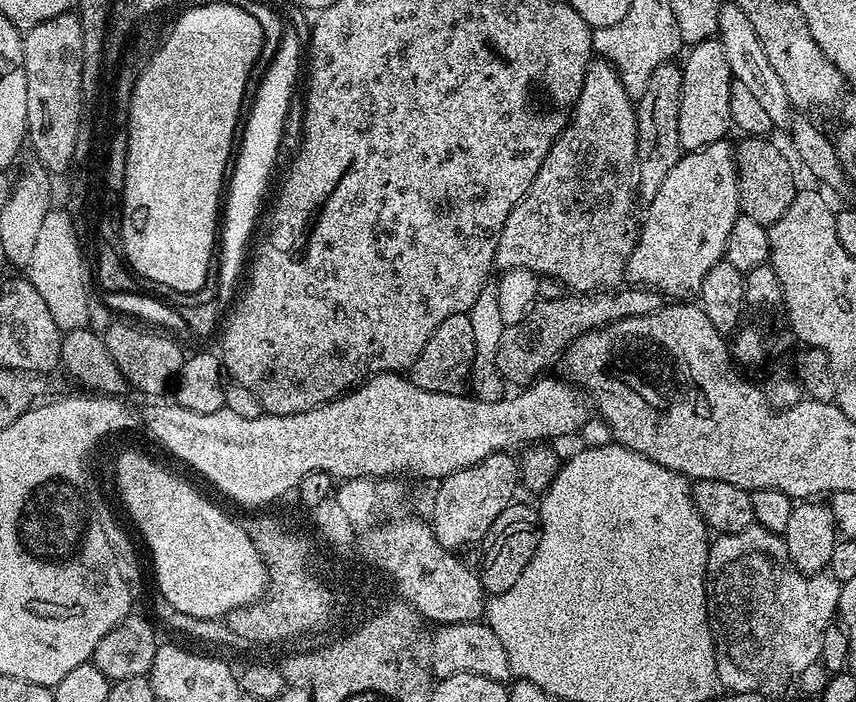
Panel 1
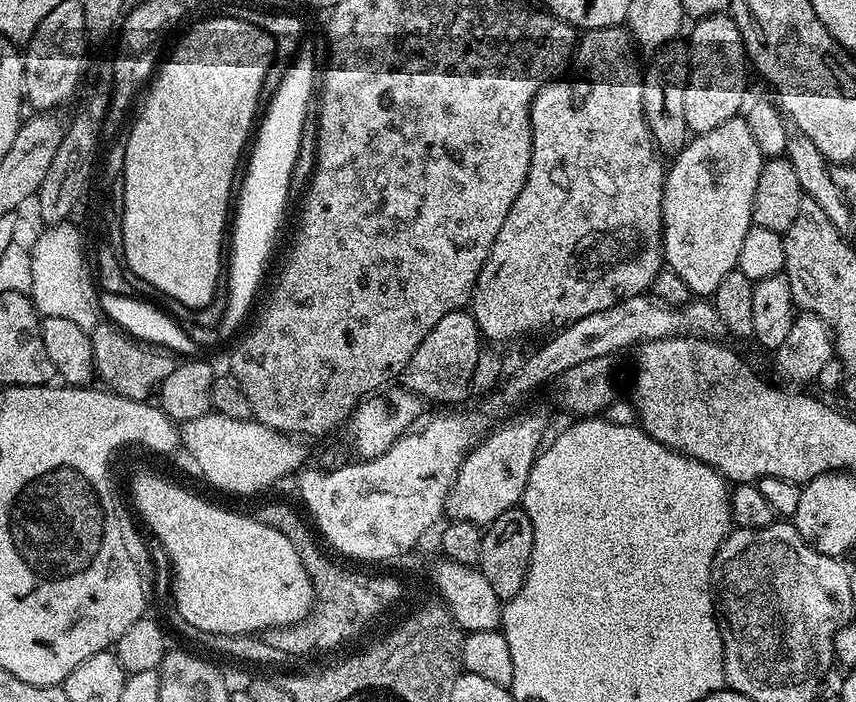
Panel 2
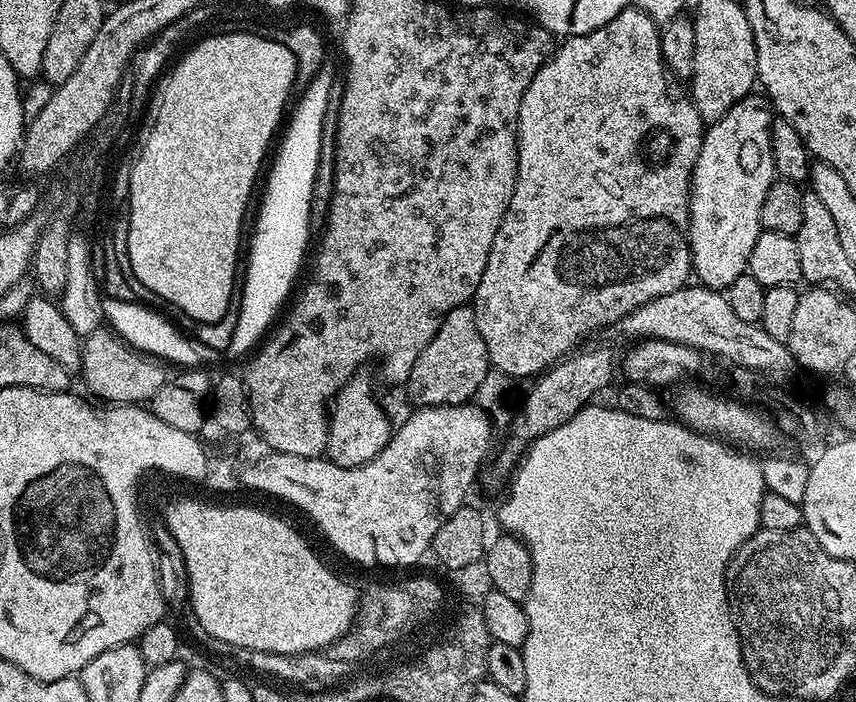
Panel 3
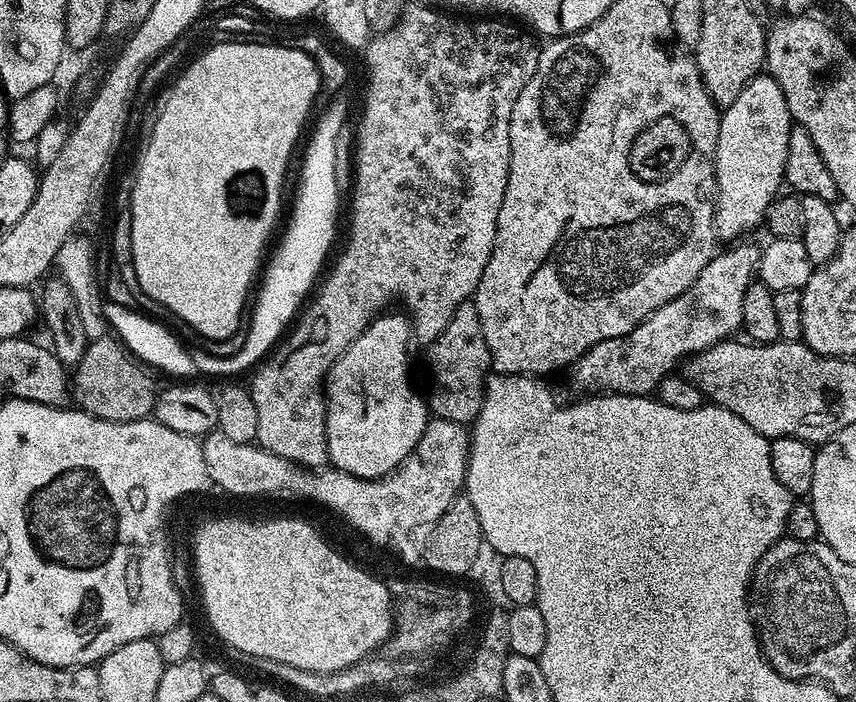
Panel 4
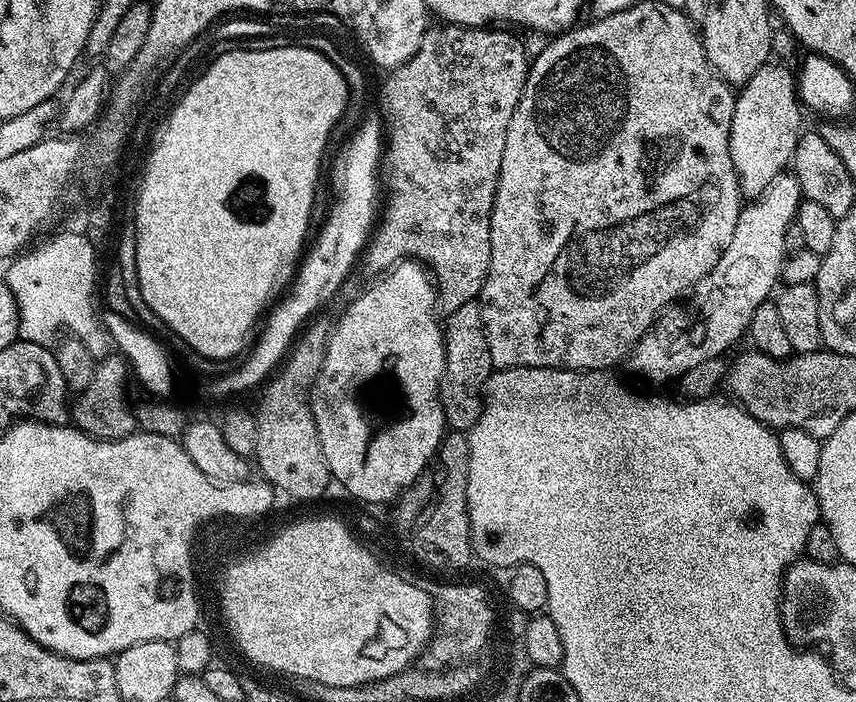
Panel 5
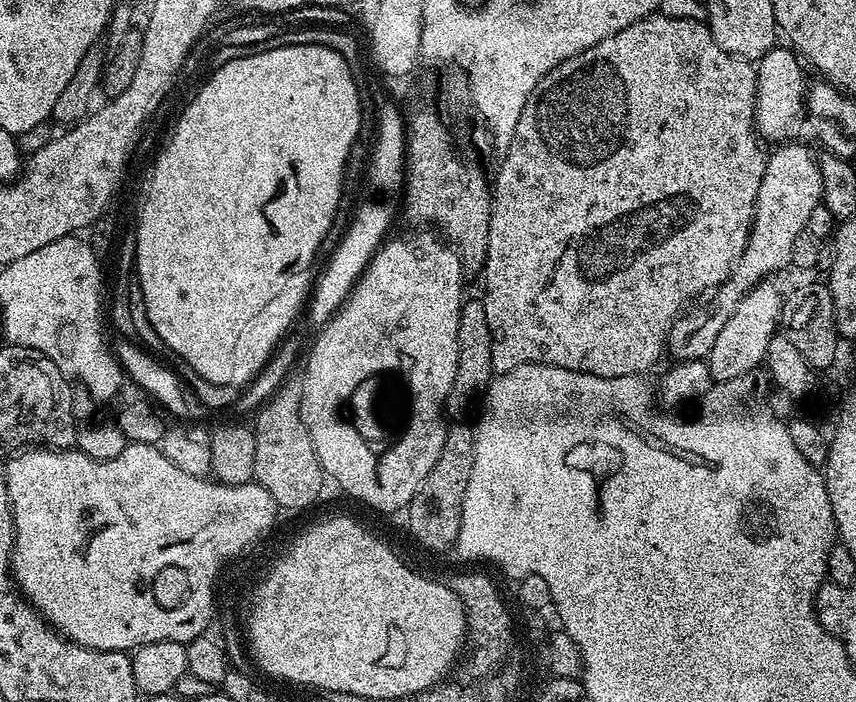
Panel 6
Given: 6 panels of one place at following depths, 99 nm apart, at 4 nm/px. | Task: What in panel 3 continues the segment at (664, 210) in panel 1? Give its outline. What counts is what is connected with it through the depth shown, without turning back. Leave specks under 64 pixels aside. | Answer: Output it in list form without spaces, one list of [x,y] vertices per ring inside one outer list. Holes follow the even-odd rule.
[[[749,94],[721,120],[707,125],[698,162],[694,162],[692,186],[688,194],[688,249],[692,252],[692,271],[695,279],[706,288],[727,290],[734,278],[748,271],[750,250],[754,250],[754,242],[758,242],[762,231],[763,202],[772,184],[778,180],[772,153],[773,119],[774,112],[769,101],[763,95]]]

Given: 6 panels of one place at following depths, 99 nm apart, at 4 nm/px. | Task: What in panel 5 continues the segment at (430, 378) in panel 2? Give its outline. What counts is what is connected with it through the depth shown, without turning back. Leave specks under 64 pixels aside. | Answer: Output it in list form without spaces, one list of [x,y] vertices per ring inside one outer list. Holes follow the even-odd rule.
[[[479,299],[466,302],[466,306],[458,306],[458,310],[447,313],[443,329],[444,373],[440,379],[440,405],[444,411],[444,423],[451,431],[467,434],[482,414],[484,387],[494,371]]]

